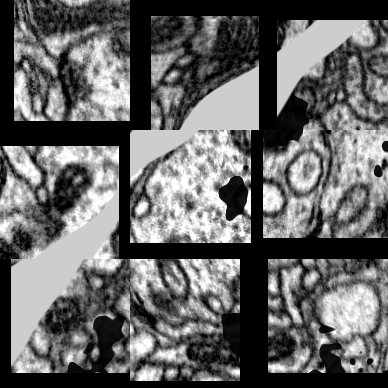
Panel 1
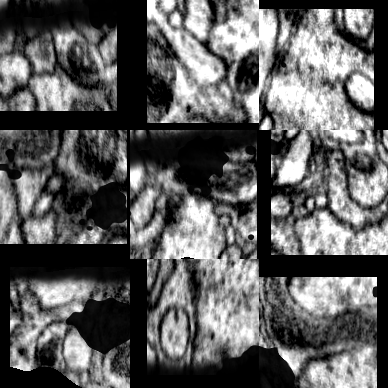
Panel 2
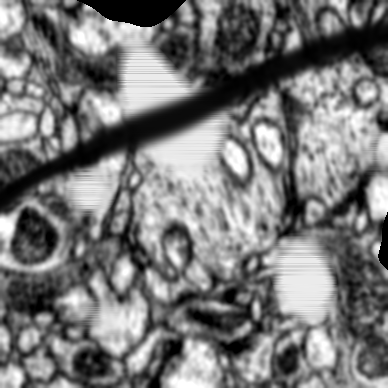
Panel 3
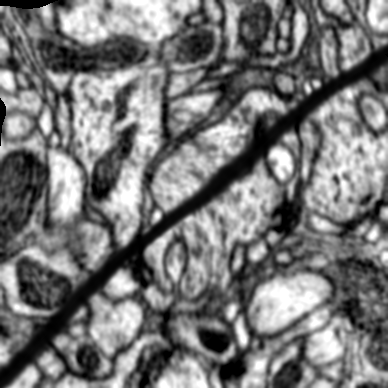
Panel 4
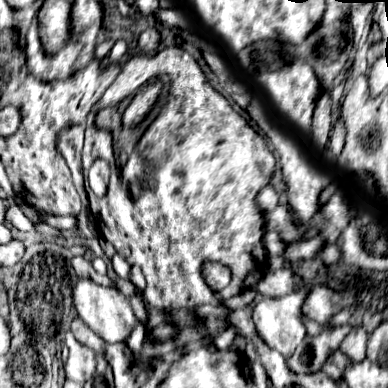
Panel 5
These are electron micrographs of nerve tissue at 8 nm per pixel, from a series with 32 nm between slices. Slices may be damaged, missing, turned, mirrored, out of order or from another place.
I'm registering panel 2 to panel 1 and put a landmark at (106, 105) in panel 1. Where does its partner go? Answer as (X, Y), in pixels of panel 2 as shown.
(258, 17)

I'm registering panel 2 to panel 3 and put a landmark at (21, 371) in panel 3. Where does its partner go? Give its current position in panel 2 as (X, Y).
(30, 61)

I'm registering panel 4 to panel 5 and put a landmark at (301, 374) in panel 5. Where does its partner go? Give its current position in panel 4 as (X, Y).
(94, 375)

